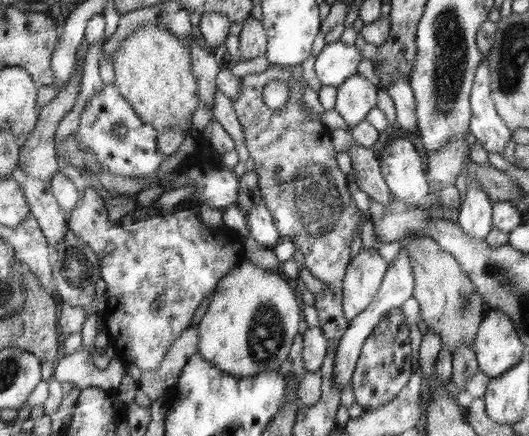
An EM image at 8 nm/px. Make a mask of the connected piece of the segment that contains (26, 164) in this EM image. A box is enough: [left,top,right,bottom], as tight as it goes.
[18,63,83,182]

